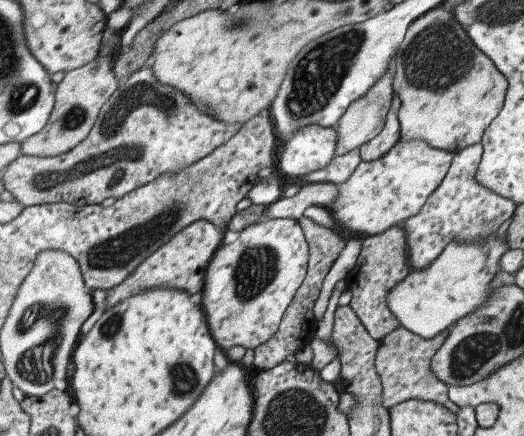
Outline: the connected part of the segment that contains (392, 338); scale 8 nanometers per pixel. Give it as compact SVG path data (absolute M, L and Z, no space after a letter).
M400 325L379 340L375 367L383 384L382 402L387 409L408 399L420 399L440 403L450 412L458 414L459 406L449 399L448 384L442 382L431 369L432 357L448 338L450 331L451 327L434 338L423 339Z

